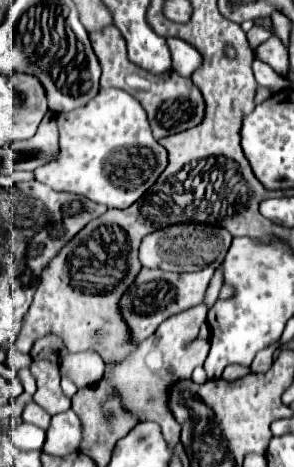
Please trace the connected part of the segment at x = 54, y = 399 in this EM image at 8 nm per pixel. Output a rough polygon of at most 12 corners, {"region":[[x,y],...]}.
{"region":[[33,360],[37,380],[33,400],[55,416],[71,408],[61,392],[59,368],[49,360]]}

